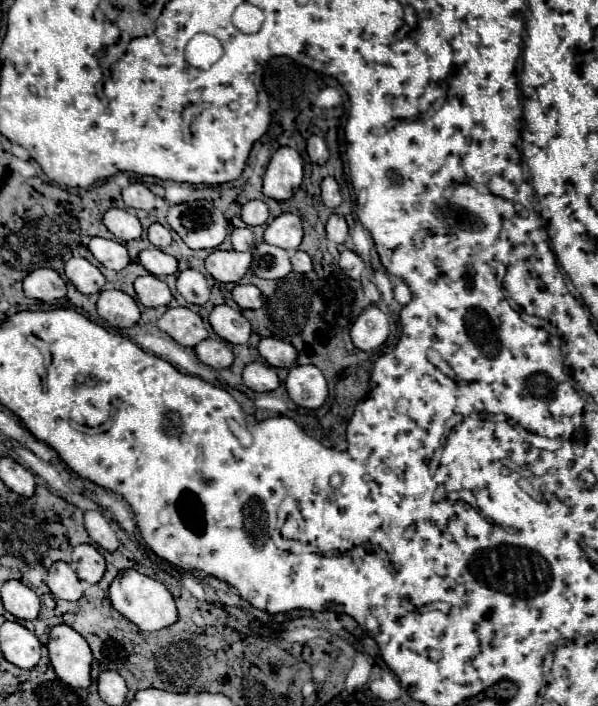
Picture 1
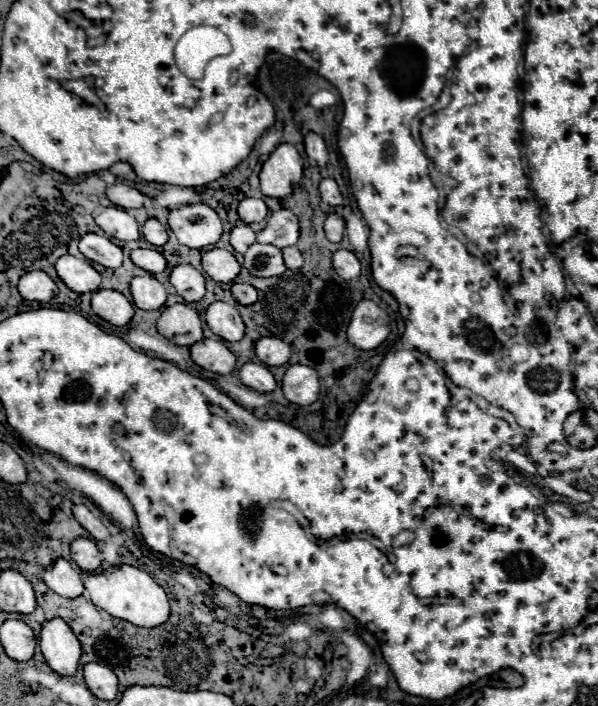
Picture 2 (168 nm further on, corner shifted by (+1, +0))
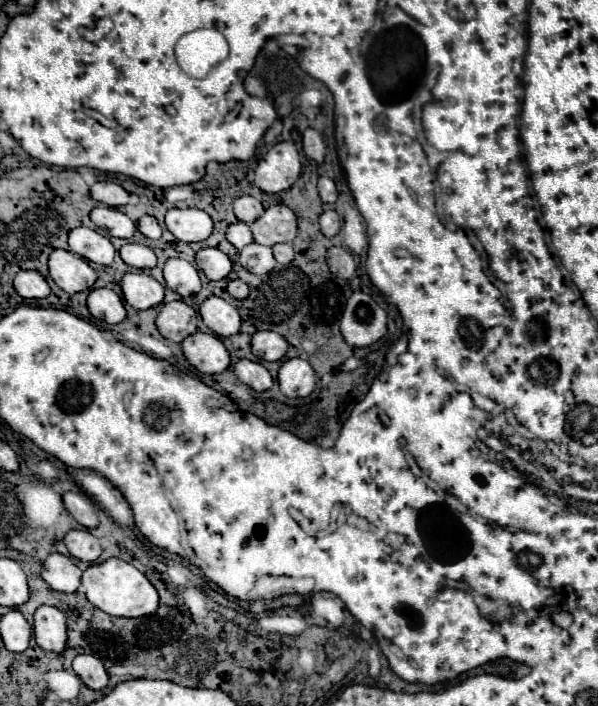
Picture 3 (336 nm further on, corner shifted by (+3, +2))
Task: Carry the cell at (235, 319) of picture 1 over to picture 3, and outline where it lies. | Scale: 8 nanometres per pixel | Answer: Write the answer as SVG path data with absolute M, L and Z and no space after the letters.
M208 297L200 303L200 317L204 325L220 337L230 337L240 331L240 315L238 311L226 303L222 297Z

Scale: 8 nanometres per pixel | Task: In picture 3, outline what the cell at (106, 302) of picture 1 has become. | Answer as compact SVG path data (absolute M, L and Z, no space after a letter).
M92 289L86 305L88 305L88 311L92 313L92 317L106 321L110 325L120 323L126 317L124 303L112 289Z

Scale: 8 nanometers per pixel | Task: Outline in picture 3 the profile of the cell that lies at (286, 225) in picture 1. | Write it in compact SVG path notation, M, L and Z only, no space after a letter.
M282 203L268 207L264 211L264 215L252 223L252 235L254 235L254 241L260 245L272 247L276 243L292 243L296 237L296 215L294 215L294 211Z

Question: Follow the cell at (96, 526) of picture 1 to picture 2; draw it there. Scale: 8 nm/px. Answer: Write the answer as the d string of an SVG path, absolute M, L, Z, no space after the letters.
M74 505L74 517L76 521L96 539L96 541L104 541L110 537L108 527L102 523L102 519L98 519L86 505Z

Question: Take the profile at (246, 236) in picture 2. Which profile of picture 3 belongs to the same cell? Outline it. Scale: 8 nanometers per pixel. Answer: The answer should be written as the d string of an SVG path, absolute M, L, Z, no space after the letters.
M234 223L234 225L230 225L228 229L226 229L226 239L240 251L240 249L244 249L246 245L250 245L254 239L252 239L252 231L250 231L250 227L246 225L246 223Z

